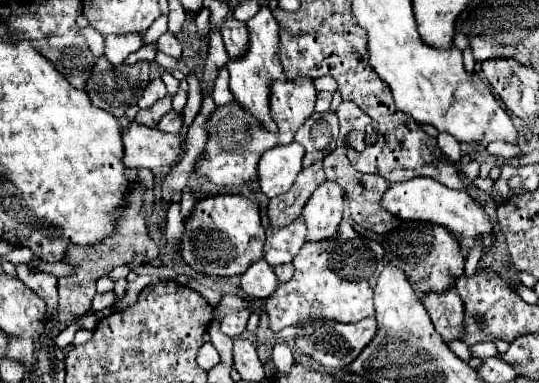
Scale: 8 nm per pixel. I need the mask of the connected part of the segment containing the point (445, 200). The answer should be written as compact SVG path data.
M417 177L411 181L403 181L399 185L391 185L389 191L383 195L383 207L405 221L429 221L429 223L437 223L437 225L445 227L447 231L451 231L457 237L459 249L465 259L467 259L469 251L477 245L477 241L479 241L479 245L483 245L483 251L487 251L489 247L493 247L497 243L489 215L467 191L449 189L427 177Z

